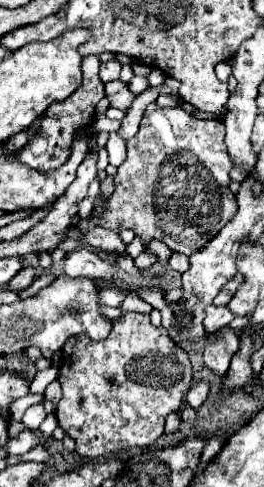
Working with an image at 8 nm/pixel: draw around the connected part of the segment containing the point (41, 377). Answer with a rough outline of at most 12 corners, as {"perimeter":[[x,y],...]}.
{"perimeter":[[58,366],[38,371],[29,387],[32,394],[44,394],[58,378]]}

